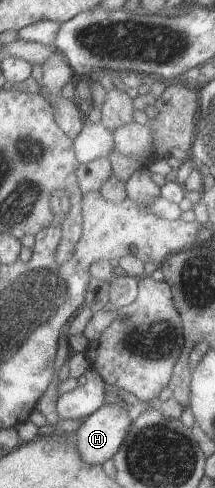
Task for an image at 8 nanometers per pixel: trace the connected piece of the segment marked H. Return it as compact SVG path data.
M100 405L74 431L75 445L81 459L89 465L101 465L111 459L122 444L132 421L122 405Z

